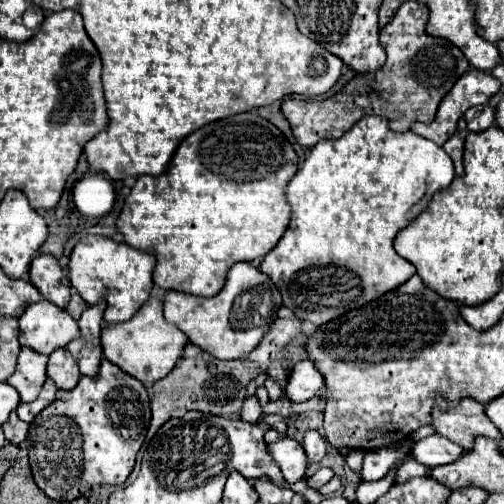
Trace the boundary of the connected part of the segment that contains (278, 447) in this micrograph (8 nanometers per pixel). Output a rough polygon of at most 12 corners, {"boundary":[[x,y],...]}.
{"boundary":[[282,437],[270,443],[282,477],[294,483],[304,477],[306,455],[298,441]]}

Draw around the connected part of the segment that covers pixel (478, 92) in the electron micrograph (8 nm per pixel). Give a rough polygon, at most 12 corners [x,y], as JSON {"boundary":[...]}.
{"boundary":[[470,69],[442,99],[430,125],[416,135],[444,145],[466,109],[488,103],[500,81]]}

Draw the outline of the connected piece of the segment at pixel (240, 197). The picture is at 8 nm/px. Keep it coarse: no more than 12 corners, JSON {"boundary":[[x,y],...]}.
{"boundary":[[240,113],[116,221],[166,291],[216,295],[290,223],[298,155]]}

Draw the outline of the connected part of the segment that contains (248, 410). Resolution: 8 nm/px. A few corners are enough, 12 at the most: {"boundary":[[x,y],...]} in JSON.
{"boundary":[[256,395],[244,401],[242,421],[258,423],[262,407]]}

